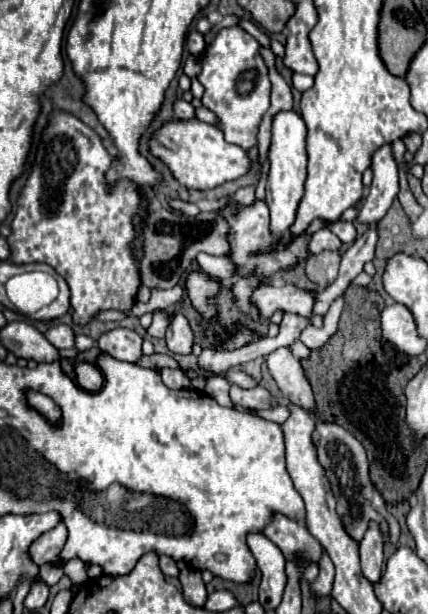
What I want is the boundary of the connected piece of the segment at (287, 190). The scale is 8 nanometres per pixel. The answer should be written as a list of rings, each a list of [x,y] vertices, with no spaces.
[[[280,111],[272,119],[272,143],[268,151],[270,171],[266,183],[266,203],[270,207],[270,229],[274,235],[282,235],[294,221],[296,207],[304,195],[304,181],[308,175],[308,151],[306,151],[308,127],[296,111]]]

